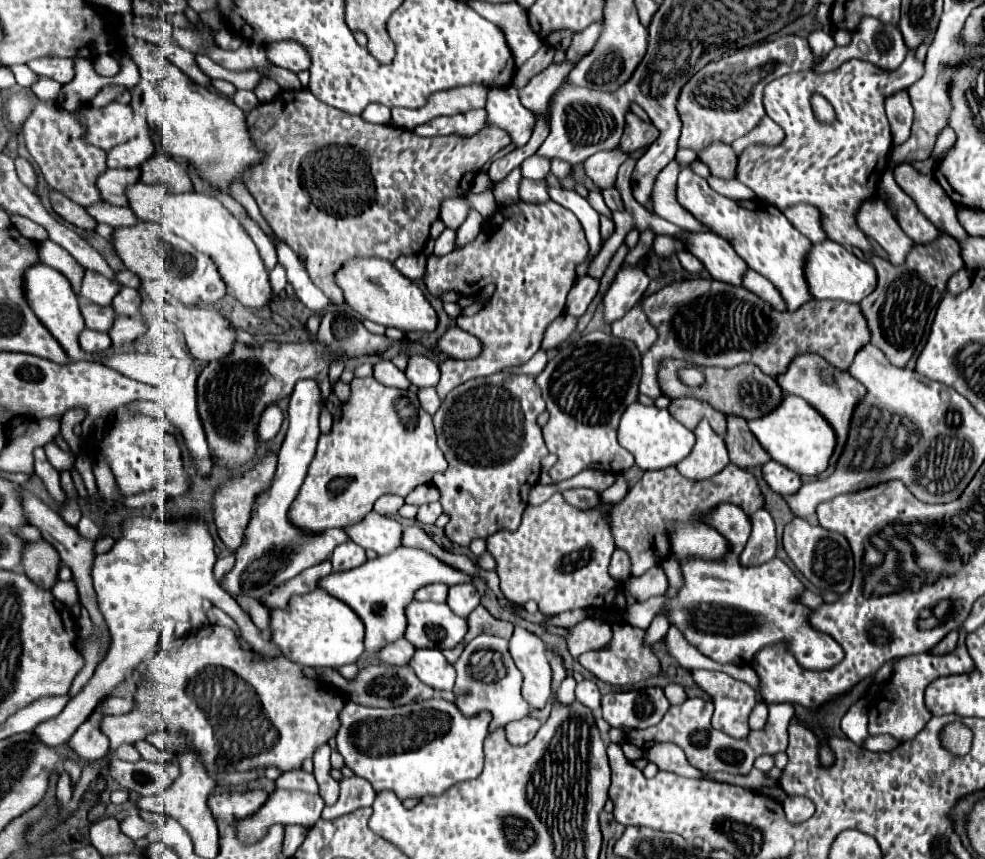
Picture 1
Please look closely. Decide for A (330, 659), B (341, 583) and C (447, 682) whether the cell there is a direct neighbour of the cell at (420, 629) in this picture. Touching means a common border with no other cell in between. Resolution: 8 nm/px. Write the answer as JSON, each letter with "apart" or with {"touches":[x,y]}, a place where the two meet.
{"A":"apart","B":{"touches":[406,617]},"C":{"touches":[431,648]}}

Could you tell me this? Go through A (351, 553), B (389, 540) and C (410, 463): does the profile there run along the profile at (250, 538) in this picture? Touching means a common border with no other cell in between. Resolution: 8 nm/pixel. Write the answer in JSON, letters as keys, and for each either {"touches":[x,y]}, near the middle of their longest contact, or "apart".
{"A":{"touches":[338,545]},"B":{"touches":[347,534]},"C":{"touches":[295,496]}}

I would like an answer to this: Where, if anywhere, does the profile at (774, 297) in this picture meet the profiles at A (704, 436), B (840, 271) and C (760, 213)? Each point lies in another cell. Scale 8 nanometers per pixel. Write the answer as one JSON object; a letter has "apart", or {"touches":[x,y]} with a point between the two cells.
{"A":"apart","B":"apart","C":{"touches":[772,285]}}

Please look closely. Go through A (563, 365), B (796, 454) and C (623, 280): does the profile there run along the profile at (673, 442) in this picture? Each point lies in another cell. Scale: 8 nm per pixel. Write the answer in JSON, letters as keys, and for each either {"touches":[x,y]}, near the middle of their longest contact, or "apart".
{"A":{"touches":[617,434]},"B":"apart","C":"apart"}

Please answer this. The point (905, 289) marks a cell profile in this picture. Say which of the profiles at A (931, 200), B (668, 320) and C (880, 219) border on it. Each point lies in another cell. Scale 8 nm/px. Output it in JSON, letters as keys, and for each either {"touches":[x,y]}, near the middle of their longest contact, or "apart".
{"A":{"touches":[952,237]},"B":{"touches":[866,321]},"C":{"touches":[902,262]}}

